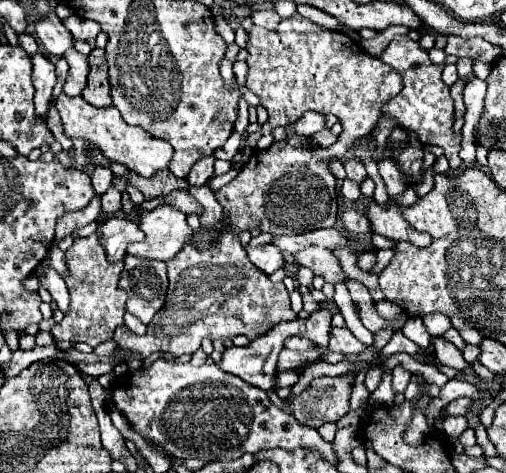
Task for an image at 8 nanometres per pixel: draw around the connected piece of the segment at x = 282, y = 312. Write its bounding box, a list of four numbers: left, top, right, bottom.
[115,233,297,357]

